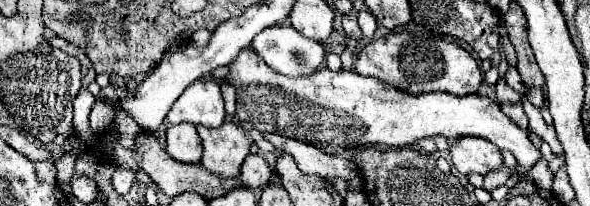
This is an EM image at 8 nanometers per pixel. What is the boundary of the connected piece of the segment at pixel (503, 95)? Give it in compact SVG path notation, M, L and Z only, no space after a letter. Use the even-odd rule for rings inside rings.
M501 69L501 79L497 81L497 99L499 103L521 103L521 95L505 83L505 71Z

